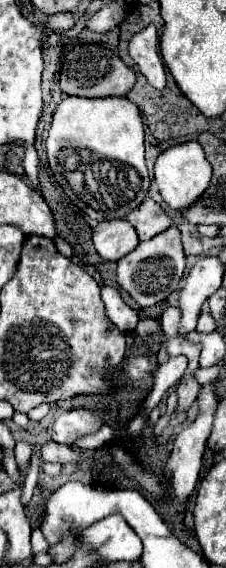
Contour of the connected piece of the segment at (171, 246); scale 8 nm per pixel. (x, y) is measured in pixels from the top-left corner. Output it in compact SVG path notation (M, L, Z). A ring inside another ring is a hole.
M171 227L149 241L141 241L135 251L125 255L123 259L117 261L117 283L121 289L125 289L131 299L147 309L153 307L161 301L167 299L167 289L171 287L171 293L179 287L179 281L185 271L185 255L183 255L183 245L181 245L181 231L177 227Z

